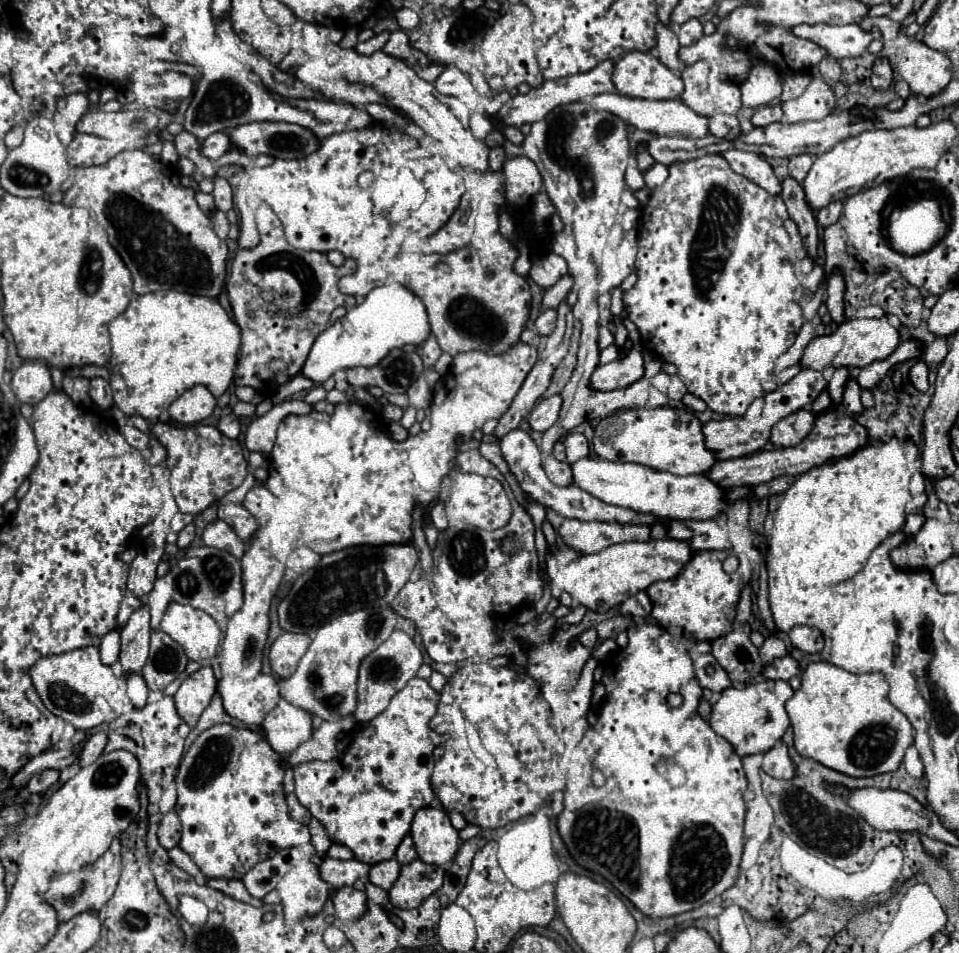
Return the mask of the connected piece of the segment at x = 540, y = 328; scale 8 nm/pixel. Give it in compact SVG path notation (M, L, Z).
M544 309L544 311L538 315L538 319L536 319L534 325L536 325L536 331L538 331L542 337L546 337L546 335L552 333L554 323L556 323L556 309Z

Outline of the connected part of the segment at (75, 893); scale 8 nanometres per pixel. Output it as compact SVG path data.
M114 839L110 849L98 857L98 861L84 865L82 869L74 871L74 873L66 873L60 879L60 887L50 887L44 897L46 903L54 907L54 911L58 913L58 921L66 923L72 917L76 917L78 913L88 913L88 911L100 911L102 905L112 897L116 885L118 885L118 877L120 877L120 839Z

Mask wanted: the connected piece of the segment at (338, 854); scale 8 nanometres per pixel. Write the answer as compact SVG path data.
M332 843L326 855L328 855L328 857L332 857L332 859L350 859L350 857L352 857L352 851L350 851L350 849L346 849L344 845Z

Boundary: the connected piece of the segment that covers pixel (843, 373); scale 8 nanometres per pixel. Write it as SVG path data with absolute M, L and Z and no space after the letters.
M836 369L828 383L828 393L830 393L830 399L834 405L840 405L840 401L842 401L842 389L844 389L848 375L850 375L848 369Z

